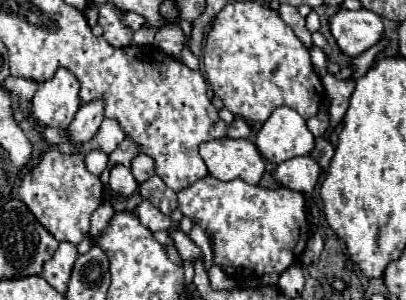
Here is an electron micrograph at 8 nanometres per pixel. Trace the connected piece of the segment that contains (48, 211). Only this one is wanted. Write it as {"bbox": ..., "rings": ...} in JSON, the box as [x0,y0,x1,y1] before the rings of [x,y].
{"bbox":[18,148,104,246],"rings":[[[48,148],[42,152],[38,166],[22,178],[18,198],[56,240],[78,246],[90,234],[90,216],[104,200],[104,186],[99,177],[87,171],[82,154],[64,154]]]}

